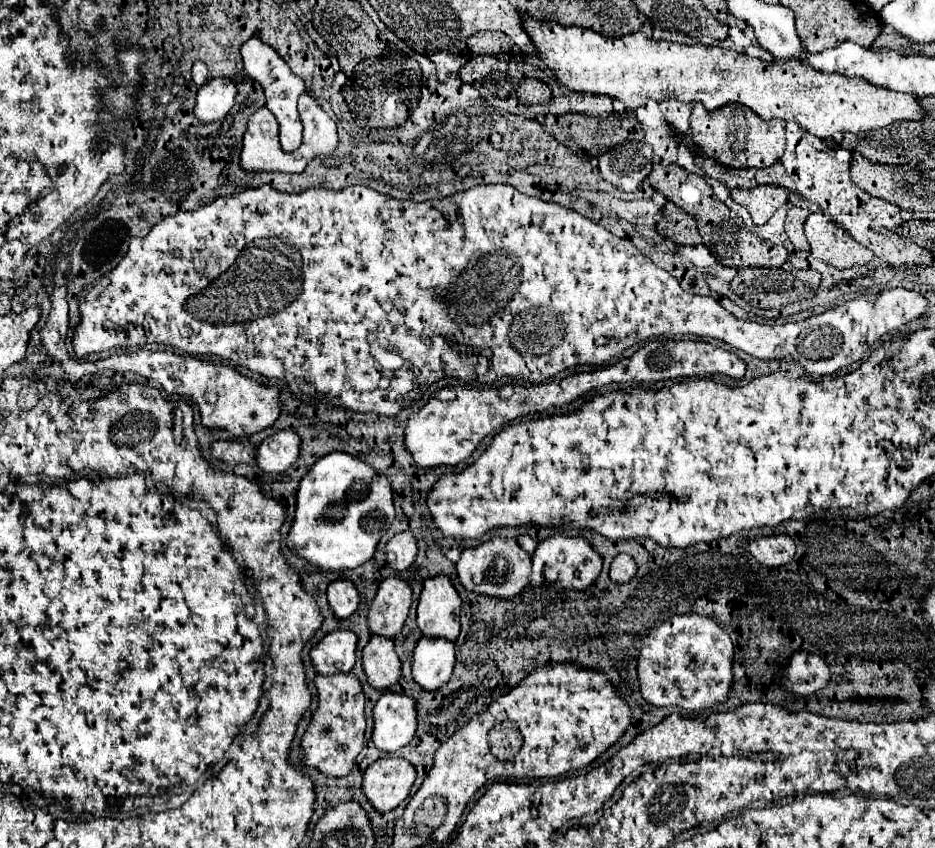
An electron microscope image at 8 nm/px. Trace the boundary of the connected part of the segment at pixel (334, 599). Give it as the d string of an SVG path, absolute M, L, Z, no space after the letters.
M338 579L328 585L328 603L338 619L348 619L360 603L358 589L354 587L352 581Z

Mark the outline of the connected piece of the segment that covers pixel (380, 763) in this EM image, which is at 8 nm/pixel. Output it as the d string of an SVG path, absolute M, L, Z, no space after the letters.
M384 757L370 765L364 773L362 789L368 801L378 811L396 809L408 795L416 781L416 769L402 757Z

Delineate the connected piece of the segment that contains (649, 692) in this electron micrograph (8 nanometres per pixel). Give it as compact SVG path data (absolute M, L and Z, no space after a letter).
M696 613L670 617L670 621L654 627L642 641L636 667L640 693L656 707L674 705L688 711L714 707L730 695L732 661L734 643L716 621Z

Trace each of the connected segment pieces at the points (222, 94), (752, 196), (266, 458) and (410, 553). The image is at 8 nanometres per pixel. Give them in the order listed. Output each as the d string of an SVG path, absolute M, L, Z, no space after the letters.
M212 79L198 91L198 103L196 103L196 117L204 123L222 119L226 115L226 107L232 105L236 95L236 85L228 79Z
M762 185L748 191L732 189L732 199L748 209L756 225L764 225L774 215L774 211L788 201L788 191L774 185Z
M288 429L266 437L258 445L258 455L256 455L258 467L272 473L286 471L298 459L300 443L302 439L294 431L288 431Z
M410 531L396 533L386 545L386 559L396 571L408 569L414 563L416 553L418 553L418 541Z

